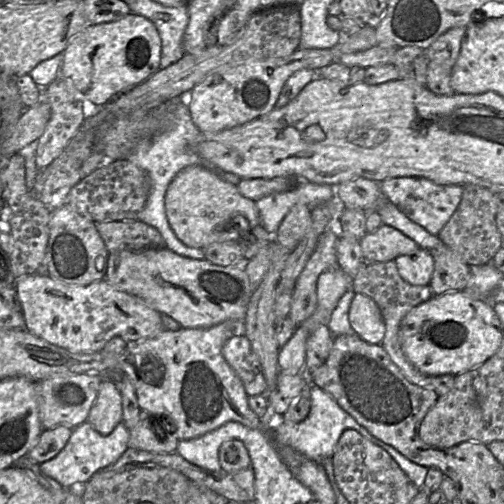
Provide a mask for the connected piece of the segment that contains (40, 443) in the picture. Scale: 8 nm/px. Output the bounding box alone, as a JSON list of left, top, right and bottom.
[28,425,72,464]

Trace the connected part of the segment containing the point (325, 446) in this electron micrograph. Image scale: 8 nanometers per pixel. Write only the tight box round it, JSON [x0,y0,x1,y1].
[273,385,428,488]

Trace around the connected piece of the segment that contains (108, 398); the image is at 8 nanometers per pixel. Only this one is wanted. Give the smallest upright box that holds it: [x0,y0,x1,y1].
[87,377,122,435]

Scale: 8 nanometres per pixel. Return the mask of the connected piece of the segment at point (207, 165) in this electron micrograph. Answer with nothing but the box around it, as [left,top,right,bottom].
[126,95,241,260]

